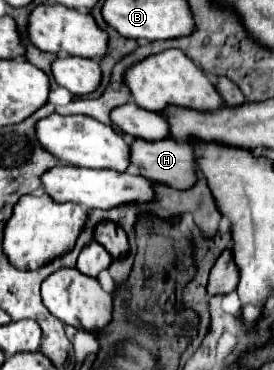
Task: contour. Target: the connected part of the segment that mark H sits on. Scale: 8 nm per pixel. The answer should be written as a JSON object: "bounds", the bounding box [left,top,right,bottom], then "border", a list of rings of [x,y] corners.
{"bounds":[126,138,196,188],"border":[[[132,138],[130,142],[130,165],[126,172],[132,176],[146,176],[154,182],[164,182],[172,188],[190,188],[196,182],[196,162],[190,152],[188,142],[178,142],[174,138],[164,140],[144,140],[144,138]]]}

